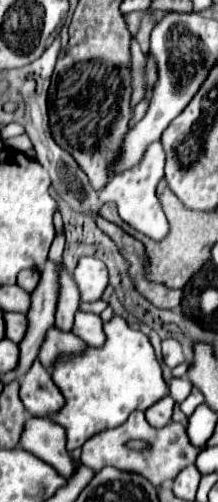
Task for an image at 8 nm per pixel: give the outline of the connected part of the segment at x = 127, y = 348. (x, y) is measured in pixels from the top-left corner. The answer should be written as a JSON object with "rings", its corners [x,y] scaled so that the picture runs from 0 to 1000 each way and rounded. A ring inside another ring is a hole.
{"rings":[[[514,629],[505,641],[477,641],[477,665],[486,665],[477,689],[459,693],[394,689],[394,705],[266,705],[239,729],[239,757],[294,789],[294,809],[266,821],[229,825],[229,837],[294,849],[312,900],[367,892],[431,865],[550,849],[596,821],[670,817],[706,801],[725,801],[743,789],[771,785],[771,765],[743,753],[743,733],[716,717],[706,693],[688,677],[670,673],[670,665],[651,665],[642,657],[606,657],[560,629]]]}

